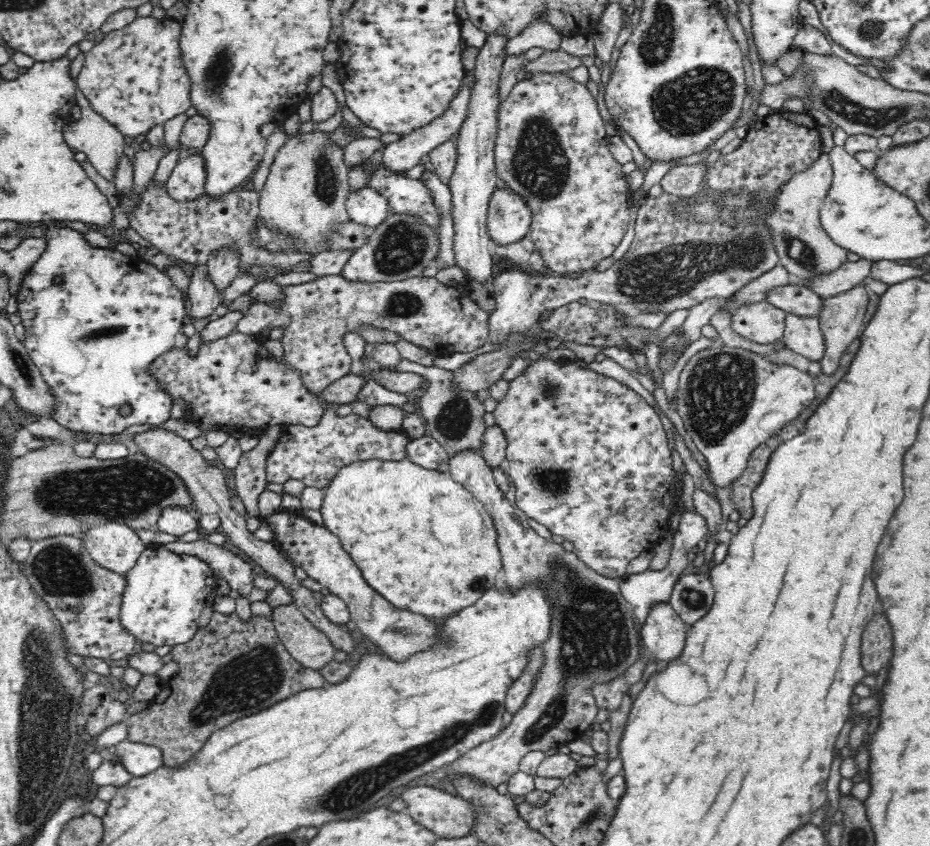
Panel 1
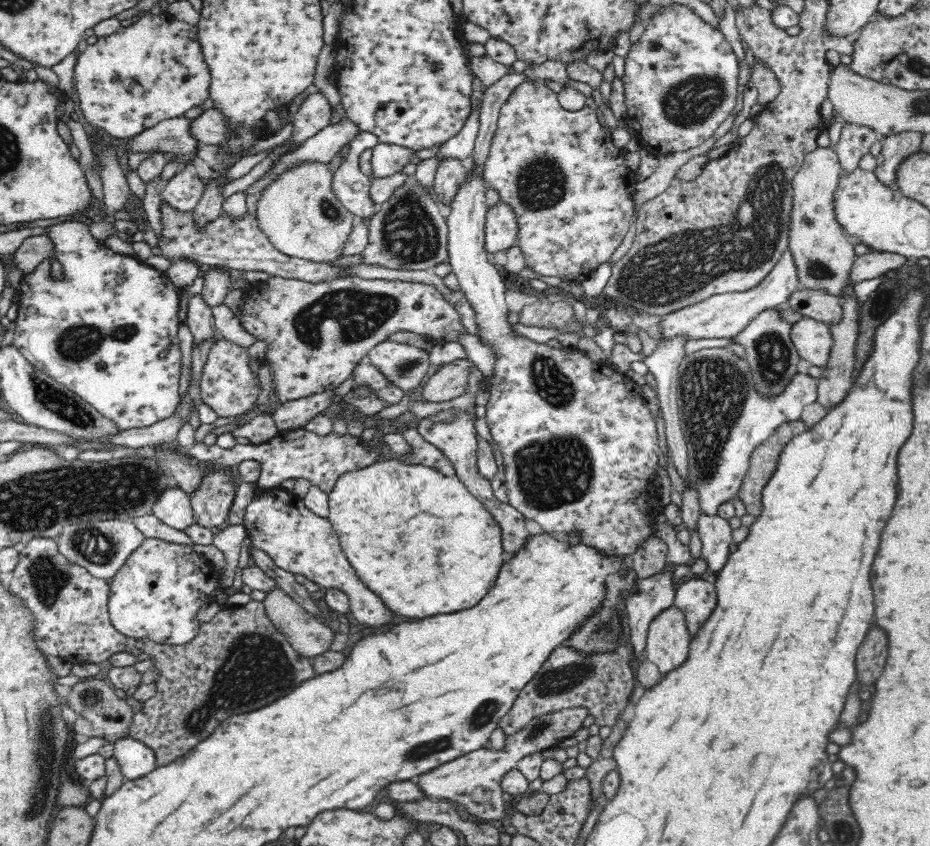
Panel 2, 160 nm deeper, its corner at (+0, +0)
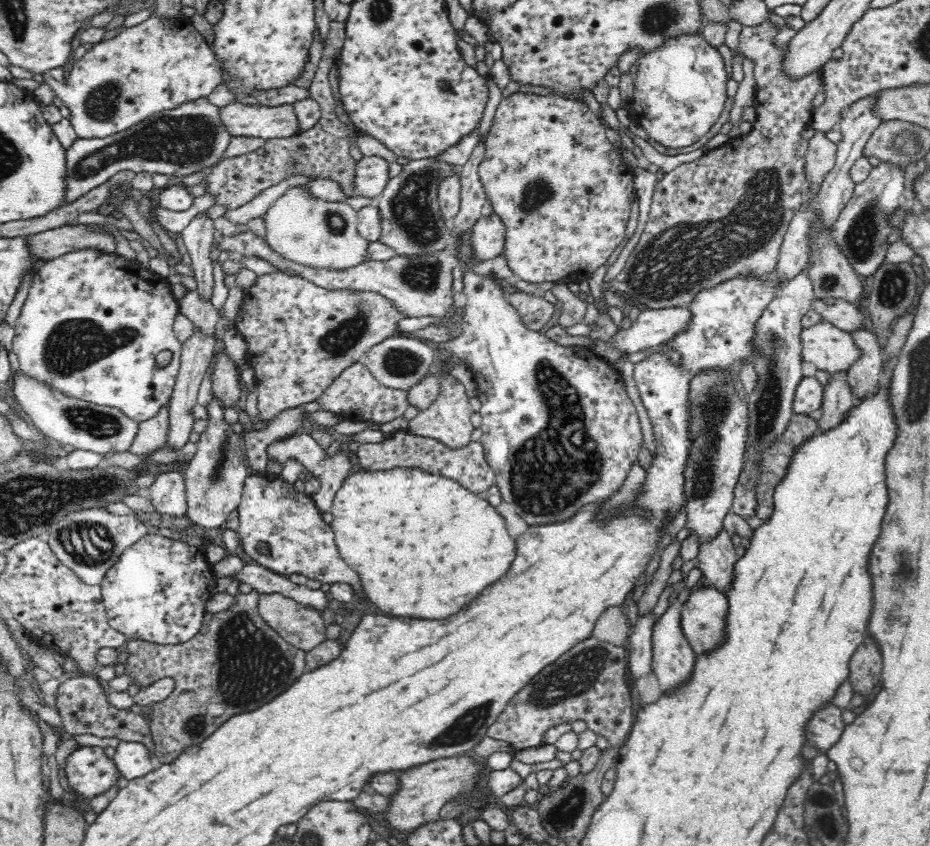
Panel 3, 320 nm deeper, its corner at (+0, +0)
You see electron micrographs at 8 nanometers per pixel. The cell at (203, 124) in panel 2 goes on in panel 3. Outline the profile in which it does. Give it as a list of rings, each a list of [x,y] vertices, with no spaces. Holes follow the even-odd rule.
[[[230,102],[220,107],[223,129],[232,136],[285,139],[297,134],[297,120],[293,103],[278,107],[256,106]]]

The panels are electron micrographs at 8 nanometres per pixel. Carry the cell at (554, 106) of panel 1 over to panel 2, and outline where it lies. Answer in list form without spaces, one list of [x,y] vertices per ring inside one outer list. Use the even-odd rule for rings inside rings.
[[[523,82],[520,86],[514,89],[510,94],[510,98],[506,100],[502,106],[497,127],[490,145],[489,154],[486,162],[482,165],[483,175],[486,184],[495,189],[500,200],[512,205],[514,211],[518,215],[518,246],[522,250],[525,258],[526,266],[531,268],[542,276],[558,276],[561,279],[574,280],[580,275],[588,275],[593,272],[602,263],[606,263],[609,258],[612,258],[614,250],[622,244],[622,240],[630,227],[630,220],[633,216],[634,209],[634,186],[635,181],[634,172],[624,165],[624,156],[622,149],[616,147],[612,140],[611,132],[603,131],[598,121],[597,114],[589,108],[588,105],[576,113],[572,113],[561,107],[558,100],[558,93],[551,90],[546,84],[540,82]]]

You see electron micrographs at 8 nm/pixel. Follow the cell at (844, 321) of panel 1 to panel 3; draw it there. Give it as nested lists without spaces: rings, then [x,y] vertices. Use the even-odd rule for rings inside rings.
[[[842,370],[832,374],[833,378],[826,382],[826,386],[823,386],[822,416],[817,421],[819,430],[825,431],[836,426],[847,410],[855,405],[856,398],[846,378],[848,372],[849,370]]]

